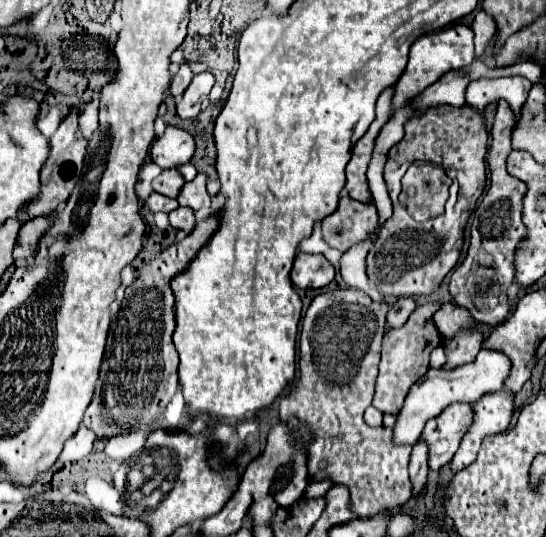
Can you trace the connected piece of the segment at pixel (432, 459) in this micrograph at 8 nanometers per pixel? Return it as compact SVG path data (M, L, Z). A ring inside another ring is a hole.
M451 404L439 414L439 418L433 418L425 424L425 430L419 440L427 442L429 470L439 470L441 466L451 462L463 434L469 428L469 422L471 422L471 406Z

